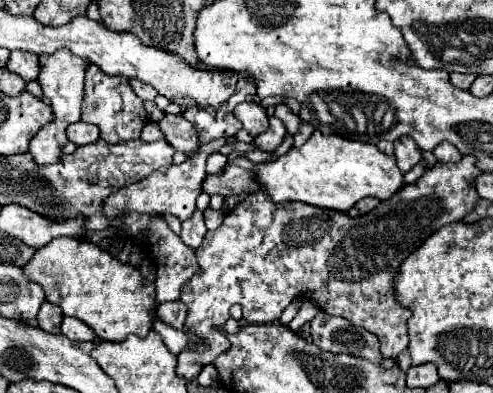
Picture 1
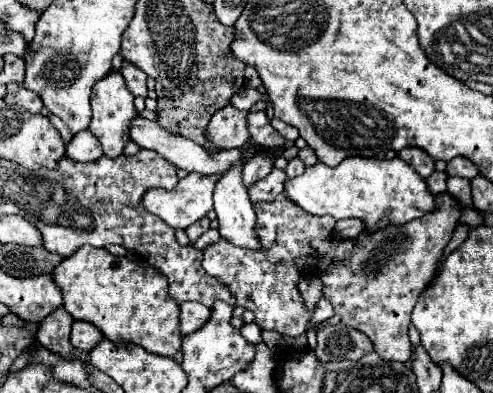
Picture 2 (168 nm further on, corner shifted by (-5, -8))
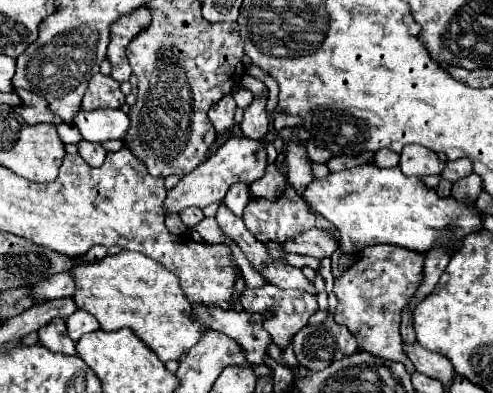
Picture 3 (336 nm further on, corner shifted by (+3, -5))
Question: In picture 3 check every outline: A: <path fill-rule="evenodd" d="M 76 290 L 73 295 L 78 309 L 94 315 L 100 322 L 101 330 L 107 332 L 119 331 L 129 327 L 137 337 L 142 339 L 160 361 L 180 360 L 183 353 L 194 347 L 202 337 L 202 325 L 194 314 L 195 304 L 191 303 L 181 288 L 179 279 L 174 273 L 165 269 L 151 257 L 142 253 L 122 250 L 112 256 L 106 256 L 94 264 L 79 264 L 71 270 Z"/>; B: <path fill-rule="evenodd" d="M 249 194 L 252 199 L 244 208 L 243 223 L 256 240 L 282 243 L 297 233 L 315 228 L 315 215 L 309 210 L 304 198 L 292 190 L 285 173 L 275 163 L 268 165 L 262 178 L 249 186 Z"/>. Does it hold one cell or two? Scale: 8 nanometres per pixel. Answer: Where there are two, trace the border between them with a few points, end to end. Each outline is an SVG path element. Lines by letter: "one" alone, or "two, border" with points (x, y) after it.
A: one
B: two, border (289, 186), (274, 200), (262, 197), (252, 199)

